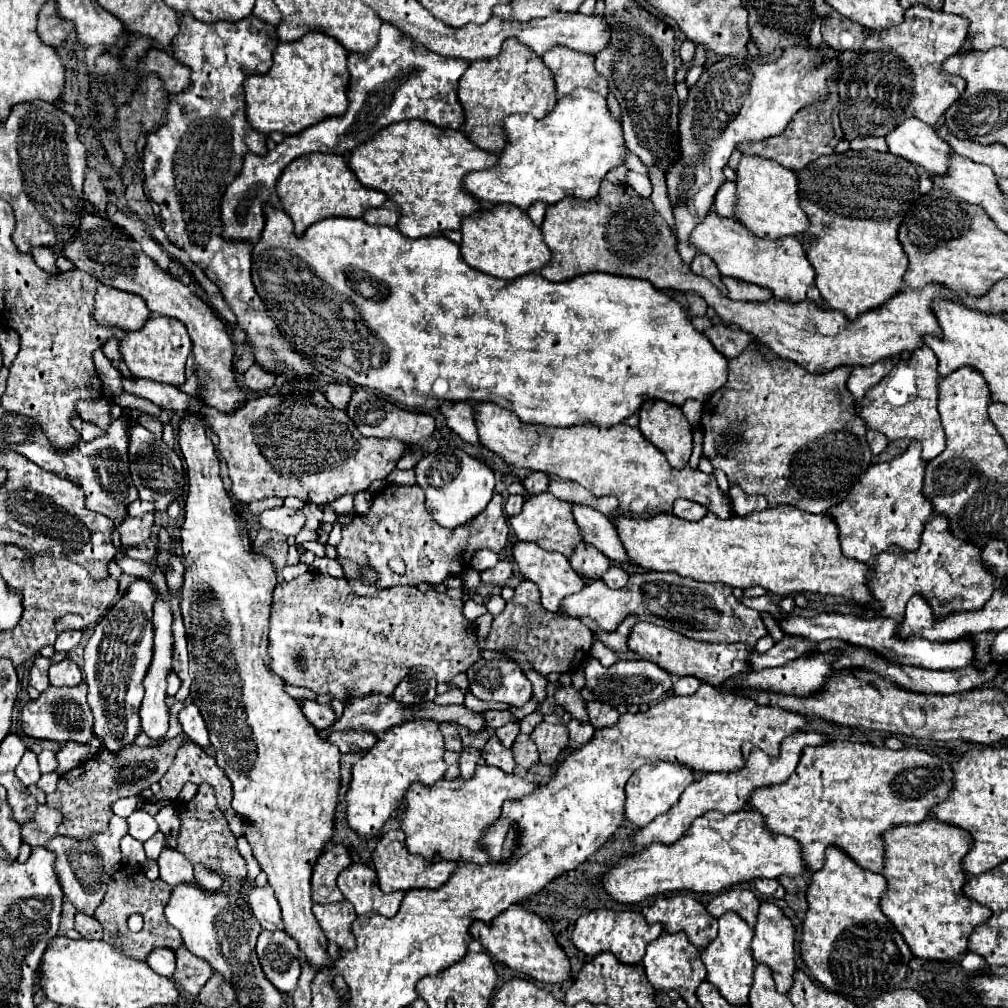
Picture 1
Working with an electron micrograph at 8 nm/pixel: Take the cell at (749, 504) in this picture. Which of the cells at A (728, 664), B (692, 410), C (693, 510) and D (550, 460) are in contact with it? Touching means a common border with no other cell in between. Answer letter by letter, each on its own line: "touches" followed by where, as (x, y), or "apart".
A: apart
B: apart
C: apart
D: touches (730, 503)

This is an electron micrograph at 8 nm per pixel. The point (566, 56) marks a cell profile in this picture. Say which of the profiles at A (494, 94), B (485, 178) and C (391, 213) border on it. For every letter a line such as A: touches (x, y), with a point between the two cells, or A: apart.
A: touches (552, 75)
B: touches (584, 87)
C: apart

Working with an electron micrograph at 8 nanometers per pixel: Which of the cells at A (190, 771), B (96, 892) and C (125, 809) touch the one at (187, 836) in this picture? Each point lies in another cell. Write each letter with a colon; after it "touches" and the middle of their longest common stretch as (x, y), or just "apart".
A: touches (219, 807)
B: apart
C: apart

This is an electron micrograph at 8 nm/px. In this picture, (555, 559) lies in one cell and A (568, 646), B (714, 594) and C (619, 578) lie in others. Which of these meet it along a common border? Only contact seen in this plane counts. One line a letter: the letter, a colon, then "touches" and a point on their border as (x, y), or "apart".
A: touches (539, 593)
B: touches (568, 595)
C: apart

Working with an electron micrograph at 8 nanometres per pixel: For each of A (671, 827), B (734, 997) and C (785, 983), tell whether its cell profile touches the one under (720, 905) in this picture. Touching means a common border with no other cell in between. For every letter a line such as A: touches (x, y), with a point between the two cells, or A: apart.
A: apart
B: touches (739, 915)
C: touches (757, 914)

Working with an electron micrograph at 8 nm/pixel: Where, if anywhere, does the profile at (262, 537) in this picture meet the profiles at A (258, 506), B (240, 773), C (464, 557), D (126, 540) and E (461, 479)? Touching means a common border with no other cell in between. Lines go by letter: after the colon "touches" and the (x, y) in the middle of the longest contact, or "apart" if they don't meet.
A: apart
B: touches (263, 555)
C: apart
D: apart
E: apart

